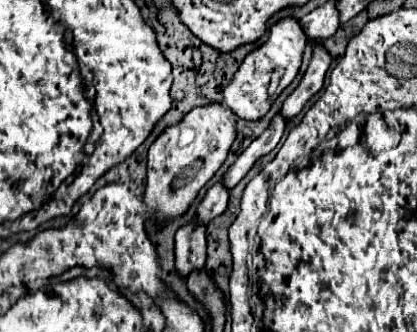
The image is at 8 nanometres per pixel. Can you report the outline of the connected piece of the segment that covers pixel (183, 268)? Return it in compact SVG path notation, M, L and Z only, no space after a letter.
M193 223L181 227L175 233L175 271L179 277L189 277L191 271L201 271L205 267L205 227L193 227Z

